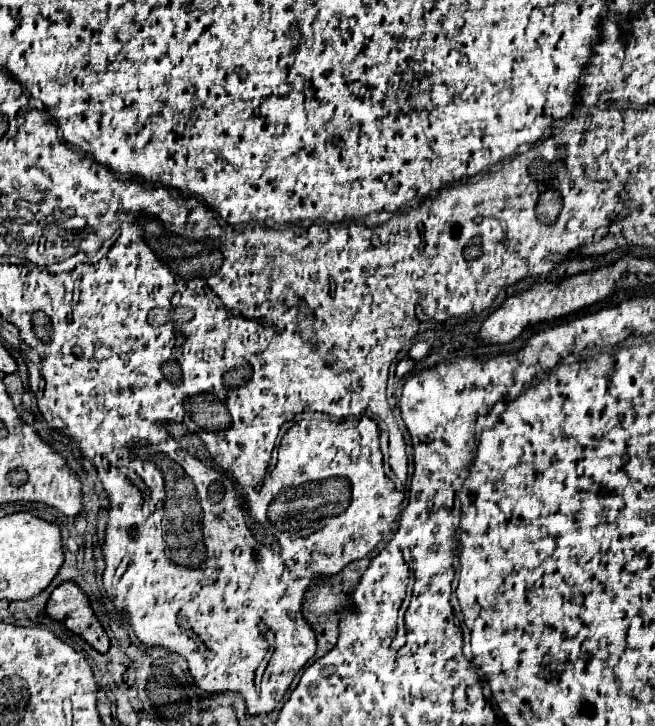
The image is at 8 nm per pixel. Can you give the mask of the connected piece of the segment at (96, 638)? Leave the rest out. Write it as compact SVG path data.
M63 582L53 590L47 602L47 614L79 634L97 652L105 654L109 650L109 636L93 614L87 594L75 582Z

